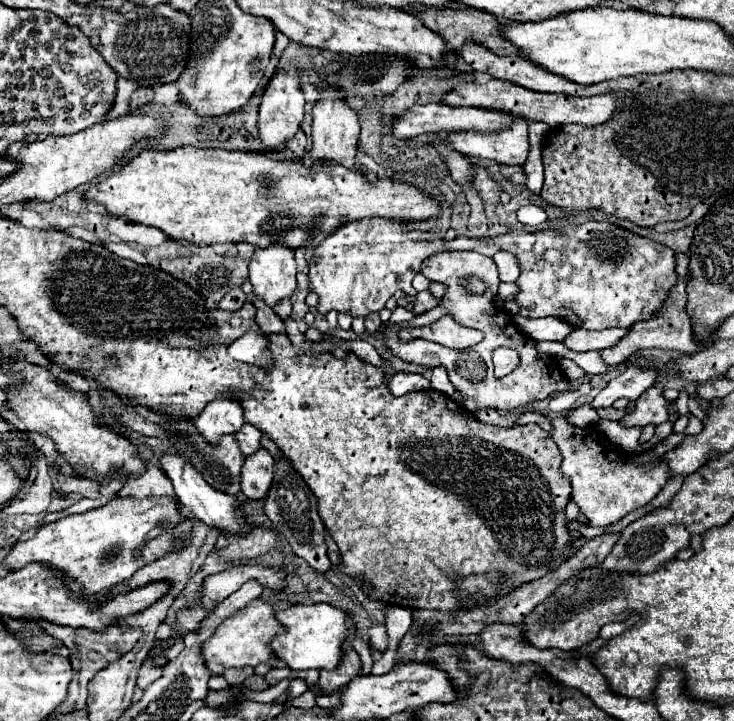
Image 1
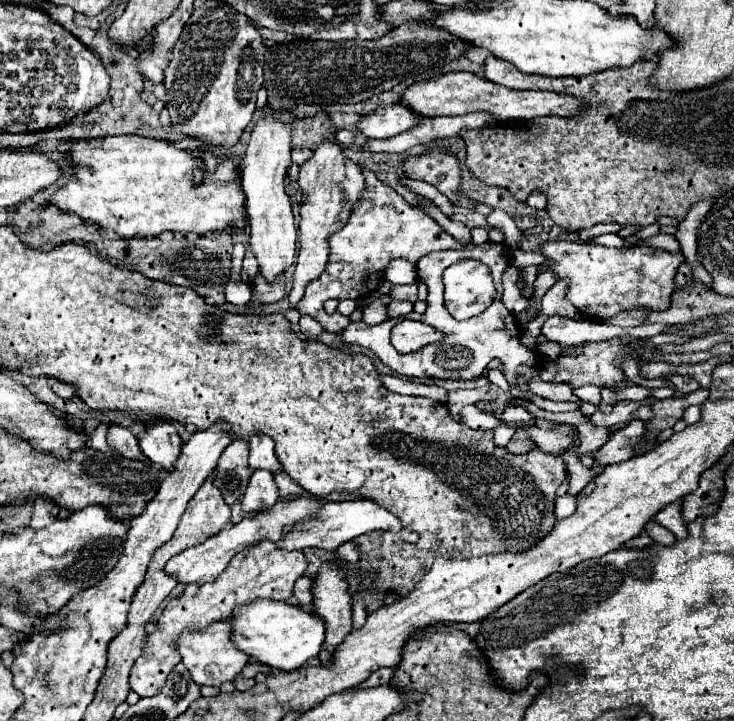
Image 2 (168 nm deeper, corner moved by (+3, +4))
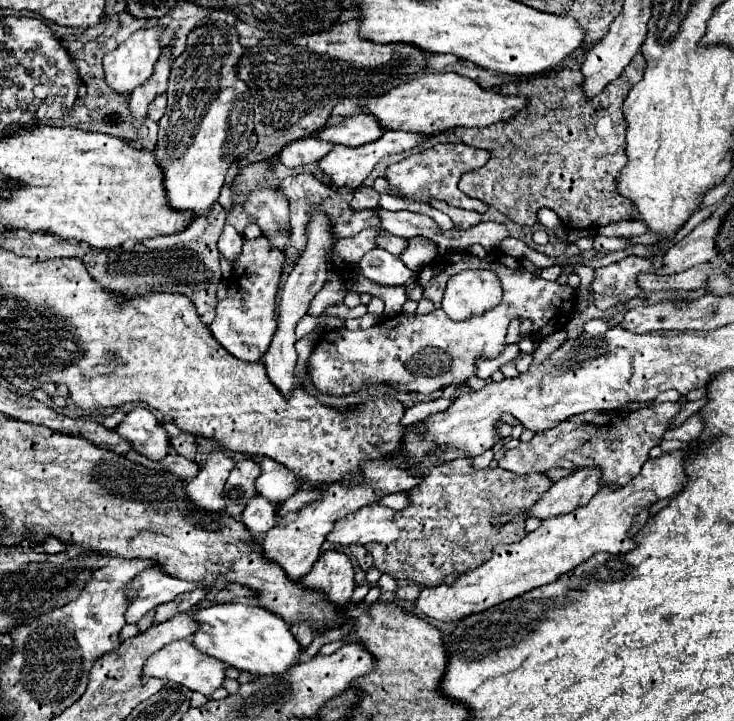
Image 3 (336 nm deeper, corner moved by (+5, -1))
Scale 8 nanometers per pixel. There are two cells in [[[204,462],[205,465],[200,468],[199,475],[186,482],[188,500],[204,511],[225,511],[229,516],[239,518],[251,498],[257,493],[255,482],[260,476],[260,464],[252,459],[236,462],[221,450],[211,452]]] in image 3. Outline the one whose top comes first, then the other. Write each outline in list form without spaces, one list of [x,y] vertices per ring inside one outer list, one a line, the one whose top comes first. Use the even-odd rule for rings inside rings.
[[[221,450],[211,452],[199,475],[186,482],[188,500],[204,511],[220,512],[225,509],[223,490],[236,461]]]
[[[252,459],[239,460],[235,463],[225,483],[223,495],[225,499],[224,511],[231,517],[240,517],[257,489],[255,482],[260,476],[260,464]]]

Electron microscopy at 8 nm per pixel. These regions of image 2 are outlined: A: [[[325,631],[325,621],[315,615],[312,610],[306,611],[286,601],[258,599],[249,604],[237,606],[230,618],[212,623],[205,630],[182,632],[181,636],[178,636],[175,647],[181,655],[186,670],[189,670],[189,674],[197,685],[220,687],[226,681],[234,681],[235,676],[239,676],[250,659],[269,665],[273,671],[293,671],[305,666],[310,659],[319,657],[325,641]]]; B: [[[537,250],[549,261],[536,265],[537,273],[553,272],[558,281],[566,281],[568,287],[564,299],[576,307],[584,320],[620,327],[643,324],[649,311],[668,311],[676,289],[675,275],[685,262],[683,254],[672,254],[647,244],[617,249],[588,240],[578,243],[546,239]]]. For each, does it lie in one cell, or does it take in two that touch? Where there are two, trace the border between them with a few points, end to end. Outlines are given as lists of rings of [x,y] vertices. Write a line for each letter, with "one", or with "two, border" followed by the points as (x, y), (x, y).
A: two, border (230, 617), (231, 640), (251, 658)
B: two, border (648, 311), (643, 307), (638, 307), (619, 312), (607, 321)

